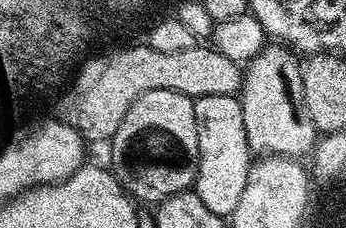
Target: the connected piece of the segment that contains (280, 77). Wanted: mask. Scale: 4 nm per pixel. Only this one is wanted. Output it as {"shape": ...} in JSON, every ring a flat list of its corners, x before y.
{"shape":[[273,42,250,60,244,69,239,99,250,153,301,158,305,151,306,155,316,145,319,133,311,113,307,111,302,67,298,53]]}

